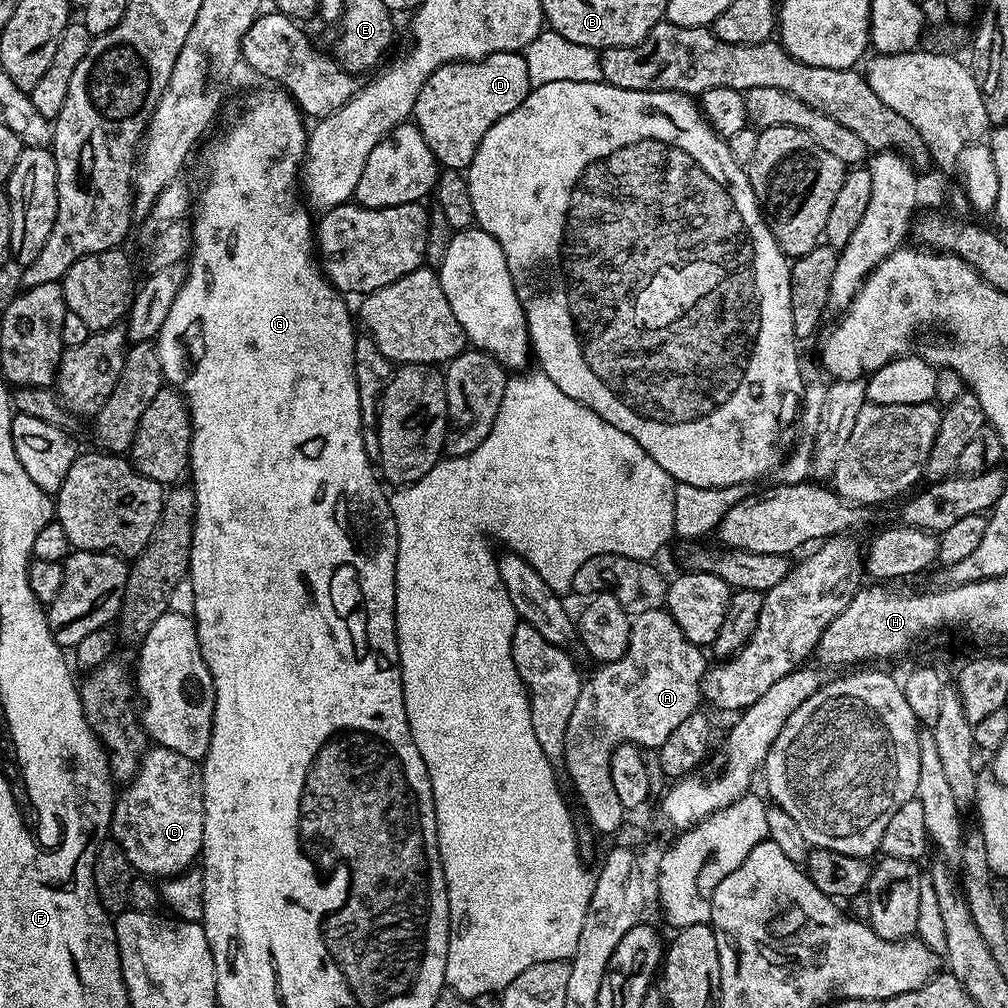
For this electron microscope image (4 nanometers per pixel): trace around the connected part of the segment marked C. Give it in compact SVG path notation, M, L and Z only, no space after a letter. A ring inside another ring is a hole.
M152 746L140 757L140 764L136 767L136 772L132 775L131 780L127 781L121 788L124 789L122 789L121 792L119 789L112 806L112 827L110 829L110 836L111 839L115 840L118 846L122 846L126 858L130 858L133 869L135 869L137 873L143 874L149 878L157 878L156 876L160 876L159 878L177 876L179 872L191 869L193 865L195 865L192 864L195 860L197 863L204 846L204 778L201 765L197 763L197 761L186 758L182 754L178 754L169 748Z

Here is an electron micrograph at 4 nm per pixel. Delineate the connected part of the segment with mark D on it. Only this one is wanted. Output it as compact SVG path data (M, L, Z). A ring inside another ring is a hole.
M499 52L481 60L459 60L447 64L434 70L434 74L426 78L418 94L418 102L414 106L412 116L416 127L422 130L422 138L426 138L426 146L430 146L437 165L467 170L486 130L490 130L490 126L494 126L496 120L510 114L510 110L517 108L528 97L532 84L524 59L525 57L519 52Z

